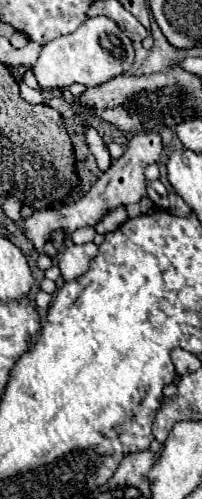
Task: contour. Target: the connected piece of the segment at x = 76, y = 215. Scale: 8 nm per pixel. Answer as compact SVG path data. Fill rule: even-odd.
M148 133L144 137L132 137L128 141L128 149L126 153L114 161L114 165L102 173L102 177L94 183L94 187L82 197L78 199L74 205L62 205L60 209L44 209L44 211L34 211L30 217L26 217L24 223L24 237L34 245L34 249L38 251L39 258L37 260L38 267L45 271L52 266L52 259L42 253L42 247L46 241L50 241L50 235L54 231L64 231L64 233L72 233L78 227L88 227L88 225L98 225L110 211L118 209L118 207L126 207L128 203L138 203L142 197L146 197L146 177L144 177L144 169L152 163L156 163L160 159L162 153L162 139L156 133Z

